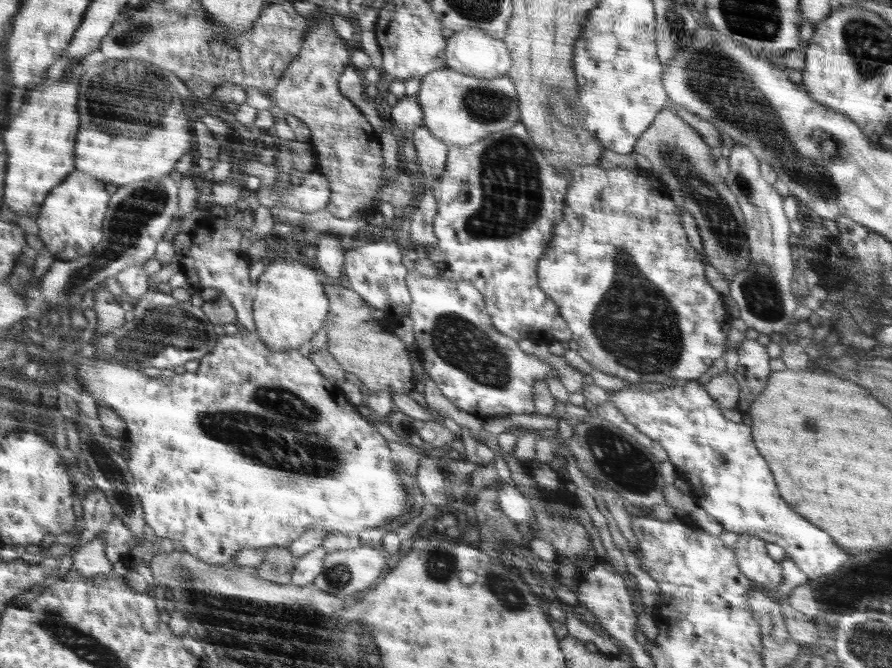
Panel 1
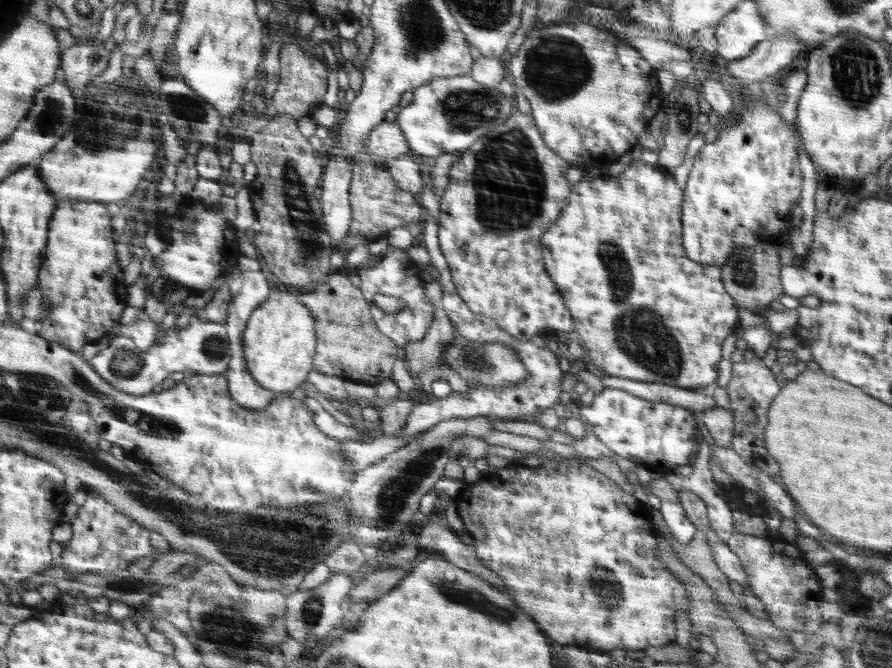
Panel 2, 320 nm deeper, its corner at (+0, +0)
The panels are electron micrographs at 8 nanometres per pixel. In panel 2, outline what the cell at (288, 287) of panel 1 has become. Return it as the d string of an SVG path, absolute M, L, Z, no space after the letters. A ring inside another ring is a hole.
M270 289L268 299L252 312L243 334L243 350L248 372L264 388L273 390L277 395L284 393L299 394L299 386L307 380L313 368L313 358L317 346L317 316L313 310L299 300L299 296L289 292Z

